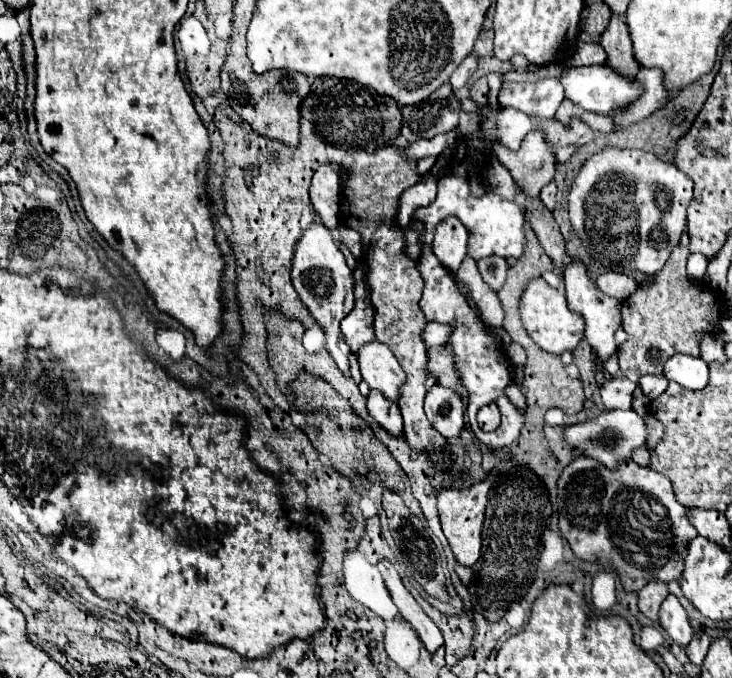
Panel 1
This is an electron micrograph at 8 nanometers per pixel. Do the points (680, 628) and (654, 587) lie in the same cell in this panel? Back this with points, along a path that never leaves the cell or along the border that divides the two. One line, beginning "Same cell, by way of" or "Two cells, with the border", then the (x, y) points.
Two cells, with the border (659, 623), (660, 606), (662, 605), (662, 602), (666, 599), (666, 596), (668, 596), (669, 594)

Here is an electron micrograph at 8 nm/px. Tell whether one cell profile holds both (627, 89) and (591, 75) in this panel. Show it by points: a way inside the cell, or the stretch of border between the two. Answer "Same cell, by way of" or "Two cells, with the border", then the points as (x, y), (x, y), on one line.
Same cell, by way of (609, 82)

